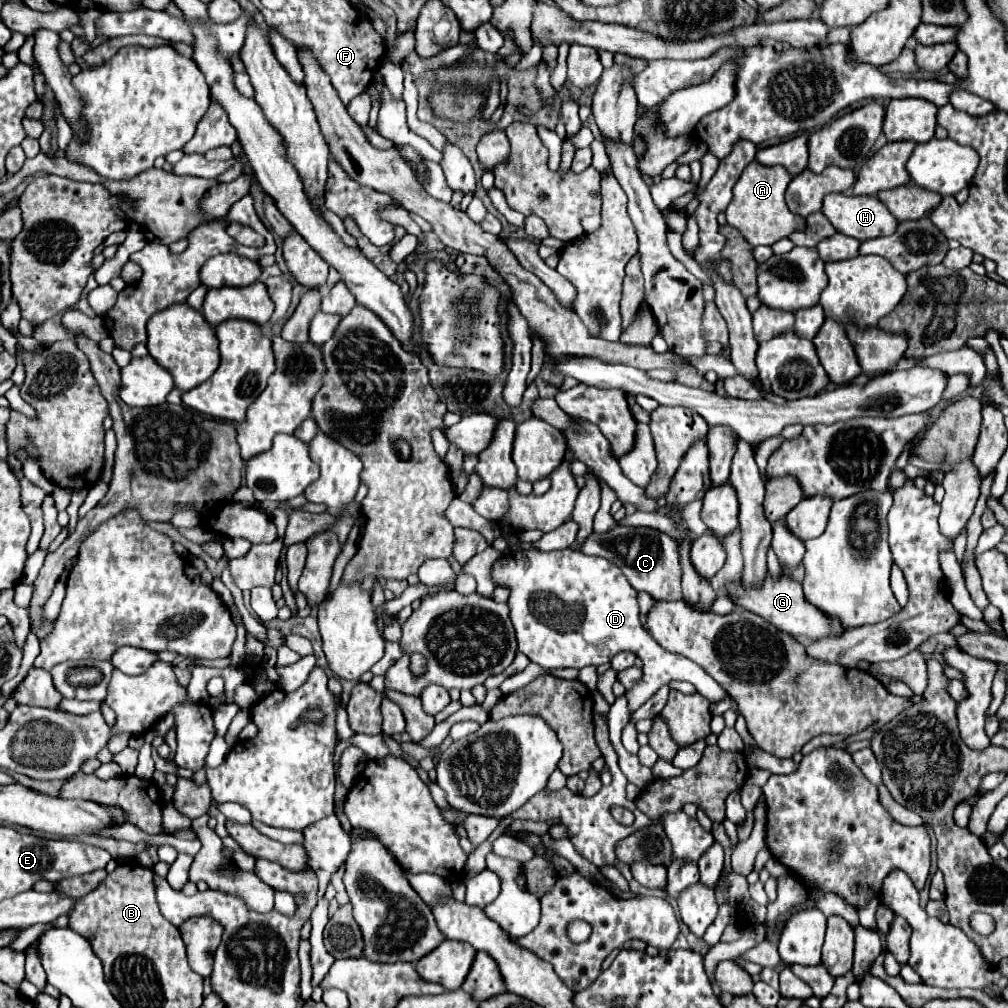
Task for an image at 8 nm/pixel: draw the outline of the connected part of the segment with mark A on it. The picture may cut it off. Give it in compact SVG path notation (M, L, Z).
M760 162L748 164L740 180L734 186L734 198L726 208L726 220L730 226L738 228L752 246L772 246L774 242L790 236L794 230L804 230L806 220L788 210L784 192L792 176L782 166L762 166Z

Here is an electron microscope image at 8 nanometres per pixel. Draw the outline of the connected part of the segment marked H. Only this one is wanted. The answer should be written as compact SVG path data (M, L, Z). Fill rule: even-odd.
M828 194L822 212L838 232L858 238L860 242L890 236L898 226L898 220L878 200L878 196Z

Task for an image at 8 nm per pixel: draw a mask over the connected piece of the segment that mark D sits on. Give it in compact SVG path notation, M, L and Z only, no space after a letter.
M564 548L554 552L540 550L524 550L524 552L508 552L492 564L490 578L494 586L504 586L510 590L508 608L510 620L516 630L516 640L520 634L520 652L526 654L534 664L550 670L550 668L584 668L584 666L600 666L612 660L618 652L632 652L642 660L642 678L632 689L626 691L630 716L664 684L672 680L690 682L696 692L706 696L710 702L718 702L726 696L726 692L712 680L698 664L692 660L672 654L650 636L650 632L640 624L640 608L638 608L638 592L628 584L620 568L600 560L598 556L584 556L578 550Z

